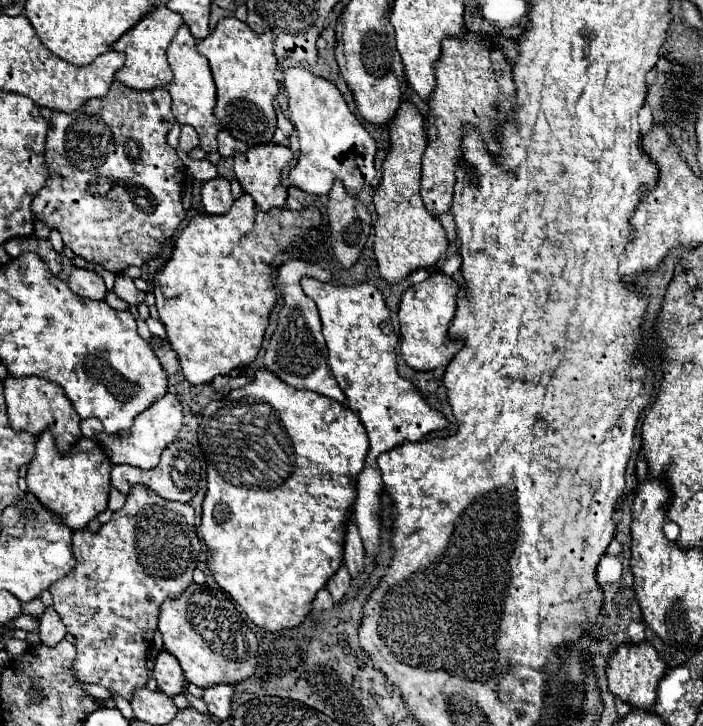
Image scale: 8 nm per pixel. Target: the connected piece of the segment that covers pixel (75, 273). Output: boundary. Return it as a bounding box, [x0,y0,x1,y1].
[67,266,107,300]

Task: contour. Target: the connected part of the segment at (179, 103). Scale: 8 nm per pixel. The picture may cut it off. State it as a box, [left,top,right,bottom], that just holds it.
[167,24,223,152]

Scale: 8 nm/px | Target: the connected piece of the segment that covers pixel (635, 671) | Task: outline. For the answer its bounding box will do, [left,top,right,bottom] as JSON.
[607,640,667,710]

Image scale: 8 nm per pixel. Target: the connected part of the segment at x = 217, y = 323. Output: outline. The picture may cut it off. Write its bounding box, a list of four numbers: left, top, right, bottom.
[153,194,323,384]

